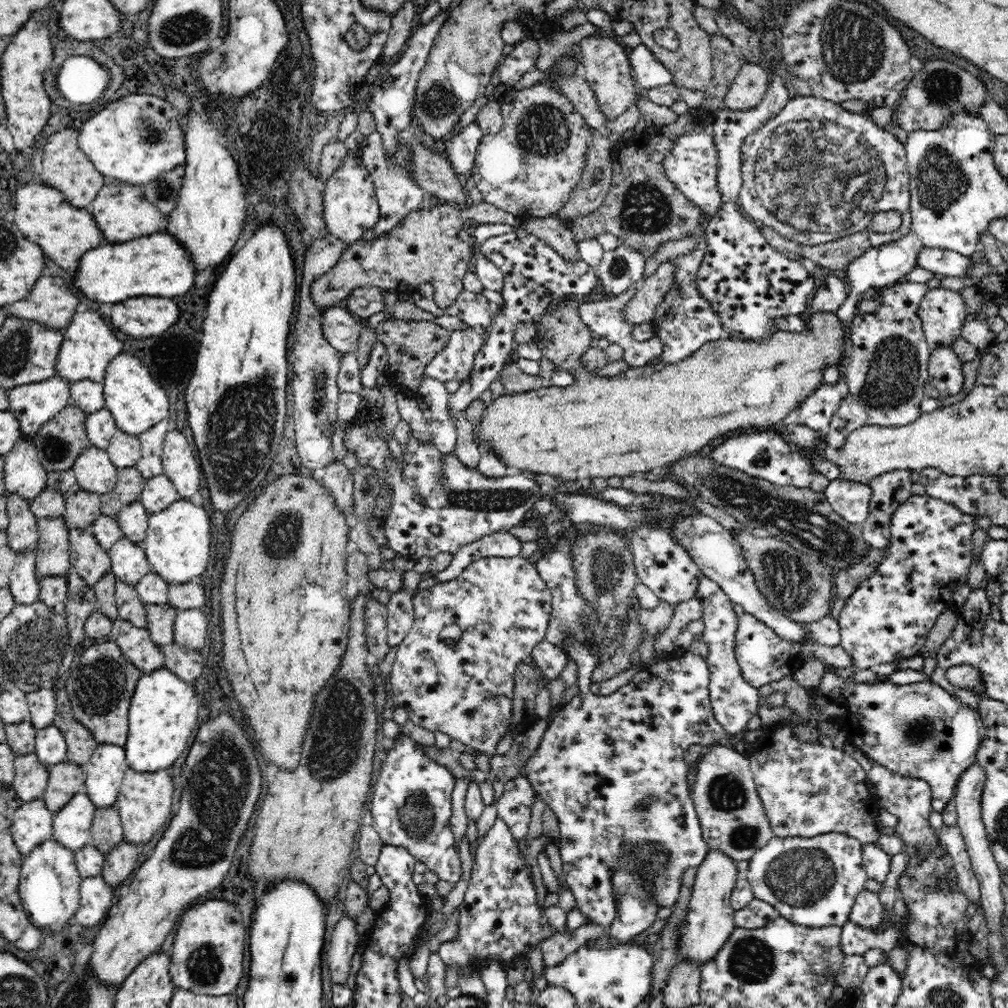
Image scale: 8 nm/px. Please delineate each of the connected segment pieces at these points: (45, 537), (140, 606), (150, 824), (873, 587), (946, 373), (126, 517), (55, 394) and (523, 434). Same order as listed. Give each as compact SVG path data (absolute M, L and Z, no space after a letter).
M62 517L37 519L39 541L36 551L36 576L66 575L71 567L69 529Z
M117 580L115 582L115 597L120 618L123 618L124 621L130 621L138 628L146 629L148 621L145 604L138 596L134 585Z
M128 769L123 778L123 784L118 798L113 804L119 810L124 841L139 846L152 840L152 836L166 824L172 800L174 800L174 782L168 776L166 769L156 772L138 772Z
M927 494L912 495L897 509L890 525L891 539L889 547L885 548L884 558L878 568L845 600L837 620L840 645L850 654L852 665L858 670L876 668L884 662L897 662L918 655L938 614L954 608L952 596L966 584L968 568L973 560L974 517L970 518L958 507Z
M940 344L931 349L928 360L929 381L938 390L941 398L954 396L962 390L964 384L962 364L951 344L948 346Z
M140 500L122 507L116 516L124 537L136 544L140 544L146 538L148 518L148 511Z
M56 374L43 382L26 384L7 391L9 409L20 421L23 438L32 439L43 424L46 424L70 404L70 384L70 382L63 380Z
M578 299L563 301L556 310L535 321L535 341L543 356L572 374L575 384L567 388L552 386L546 391L500 395L486 406L482 419L473 427L482 449L493 450L506 466L524 470L524 474L540 472L583 482L592 478L642 475L658 466L670 466L683 456L699 452L716 436L742 428L770 427L784 420L824 383L826 367L842 370L846 361L844 342L849 332L842 329L842 324L849 323L842 322L834 313L818 312L806 321L804 332L777 329L770 338L762 340L729 337L710 340L692 356L678 362L657 360L630 367L617 376L593 376L581 361L582 354L592 342L592 331L578 313L583 302Z

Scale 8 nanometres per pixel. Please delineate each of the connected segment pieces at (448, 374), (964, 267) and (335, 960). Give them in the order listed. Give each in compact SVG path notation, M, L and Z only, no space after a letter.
M476 328L452 330L446 348L424 366L423 377L442 383L470 380L475 356L483 343L482 332Z
M940 248L923 249L917 264L934 273L946 277L963 277L972 266L972 258Z
M344 912L342 918L333 926L330 944L324 950L332 984L346 982L350 972L350 962L358 946L356 922Z

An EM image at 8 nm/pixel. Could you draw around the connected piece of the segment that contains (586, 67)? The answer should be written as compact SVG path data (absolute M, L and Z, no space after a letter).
M585 36L581 39L578 51L582 57L581 73L588 81L590 87L592 87L592 92L596 99L598 99L600 111L608 117L608 120L618 118L634 102L637 102L642 116L648 118L656 127L666 127L676 122L679 116L670 107L658 105L650 101L646 94L638 87L631 74L628 49L622 46L616 37Z

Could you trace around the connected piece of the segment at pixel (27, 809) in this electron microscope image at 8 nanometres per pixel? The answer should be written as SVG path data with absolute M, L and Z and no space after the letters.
M44 799L22 804L14 811L10 832L20 855L30 854L38 845L52 838L53 816Z

